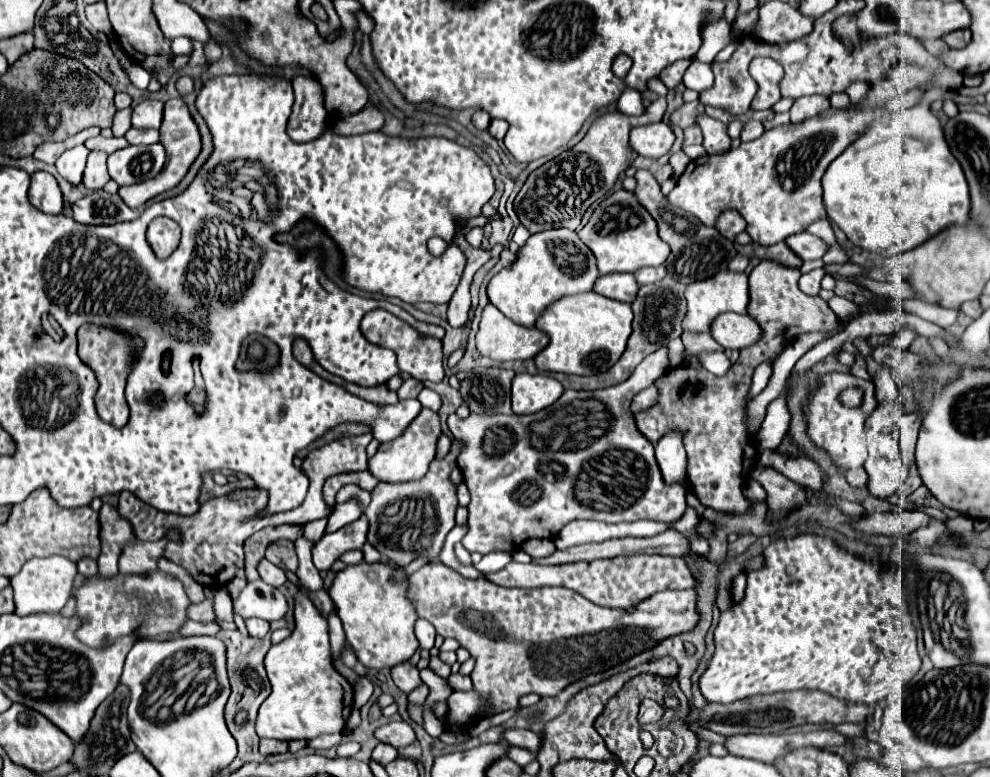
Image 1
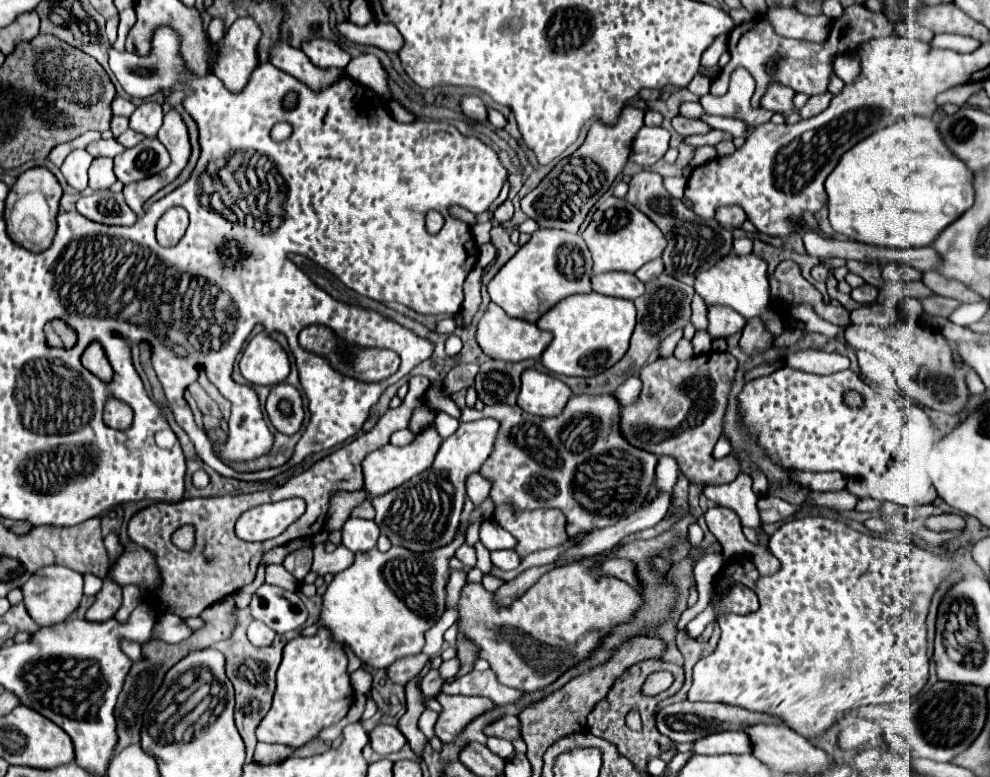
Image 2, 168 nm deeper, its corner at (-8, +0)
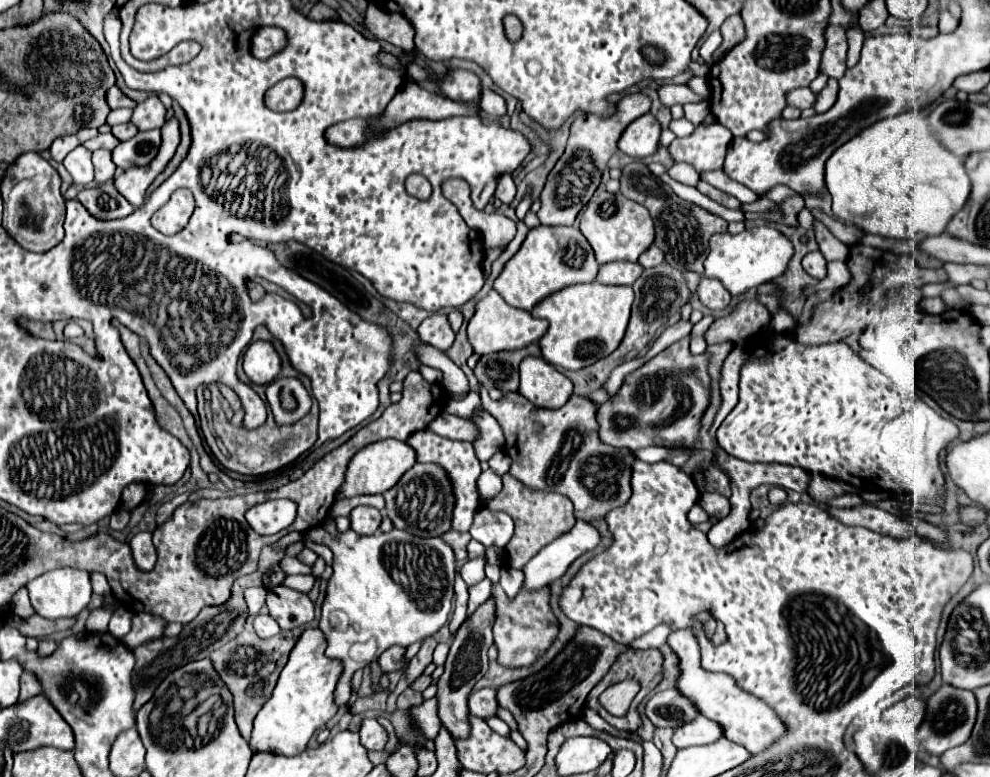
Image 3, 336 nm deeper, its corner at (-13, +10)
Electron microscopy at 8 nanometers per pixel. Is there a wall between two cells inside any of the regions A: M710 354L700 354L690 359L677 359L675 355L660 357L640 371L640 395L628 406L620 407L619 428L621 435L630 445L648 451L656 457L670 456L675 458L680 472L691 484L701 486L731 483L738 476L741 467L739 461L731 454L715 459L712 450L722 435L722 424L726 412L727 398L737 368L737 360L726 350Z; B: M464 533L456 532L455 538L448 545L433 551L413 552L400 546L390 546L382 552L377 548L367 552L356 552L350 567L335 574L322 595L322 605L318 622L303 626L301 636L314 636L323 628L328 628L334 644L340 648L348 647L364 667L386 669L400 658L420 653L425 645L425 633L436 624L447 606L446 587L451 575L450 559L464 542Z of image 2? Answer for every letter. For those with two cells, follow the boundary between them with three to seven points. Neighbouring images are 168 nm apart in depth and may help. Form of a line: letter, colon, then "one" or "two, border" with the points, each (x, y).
A: one
B: one

